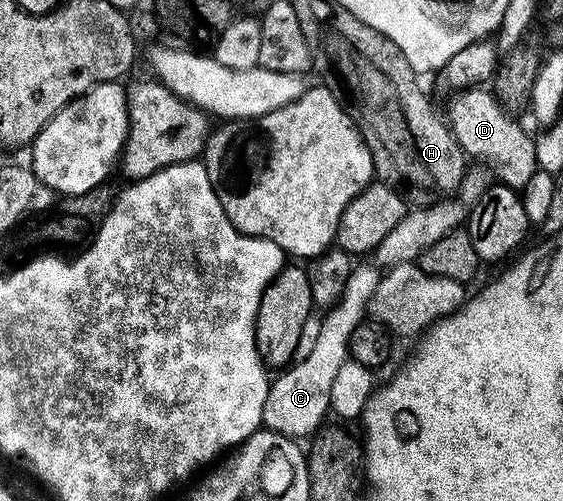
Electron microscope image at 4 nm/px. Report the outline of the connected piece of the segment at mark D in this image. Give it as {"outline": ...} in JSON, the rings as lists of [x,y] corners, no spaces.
{"outline":[[[470,87],[465,91],[458,91],[454,98],[450,101],[450,117],[448,113],[448,124],[450,130],[454,133],[454,138],[458,140],[458,145],[462,148],[462,152],[467,158],[476,160],[478,163],[485,163],[492,170],[499,182],[510,186],[515,191],[522,191],[539,170],[536,151],[534,150],[535,138],[529,137],[516,122],[513,121],[511,114],[503,105],[494,98],[493,92],[486,87]]]}

